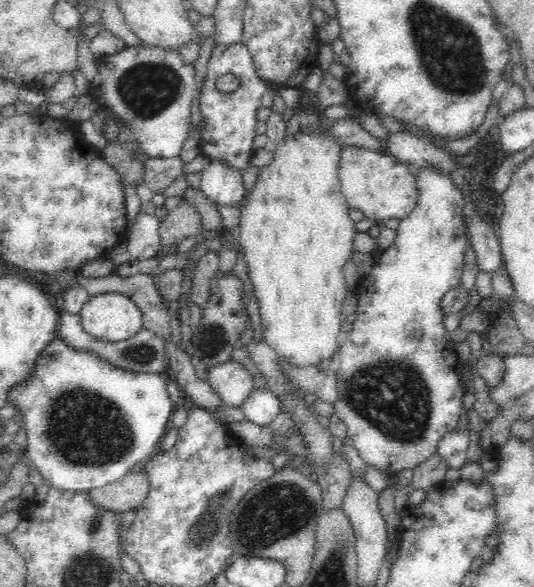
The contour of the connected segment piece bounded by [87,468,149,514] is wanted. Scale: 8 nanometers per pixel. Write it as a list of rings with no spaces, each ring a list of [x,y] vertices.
[[[138,468],[115,483],[89,490],[87,495],[100,509],[122,514],[140,506],[148,488],[148,478],[144,470]]]

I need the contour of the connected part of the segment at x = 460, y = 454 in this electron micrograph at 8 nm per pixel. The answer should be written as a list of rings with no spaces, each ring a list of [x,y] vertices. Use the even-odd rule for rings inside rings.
[[[468,422],[462,426],[446,432],[443,438],[440,438],[434,455],[442,457],[450,469],[460,469],[466,462],[466,452],[470,444],[470,429]]]

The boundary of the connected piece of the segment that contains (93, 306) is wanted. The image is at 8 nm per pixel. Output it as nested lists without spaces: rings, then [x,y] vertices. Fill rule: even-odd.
[[[122,293],[91,296],[79,315],[83,332],[103,342],[128,340],[143,328],[142,313],[134,301]]]

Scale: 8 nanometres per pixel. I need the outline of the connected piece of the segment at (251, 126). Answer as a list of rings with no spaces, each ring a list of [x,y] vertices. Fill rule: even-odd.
[[[244,43],[231,45],[216,44],[207,64],[207,77],[203,82],[200,97],[201,104],[201,139],[199,152],[211,160],[225,161],[241,171],[250,167],[250,158],[254,154],[254,137],[256,136],[256,113],[262,108],[262,94],[270,90],[256,70],[252,53]],[[233,75],[240,81],[234,92],[222,92],[217,89],[218,78]]]

